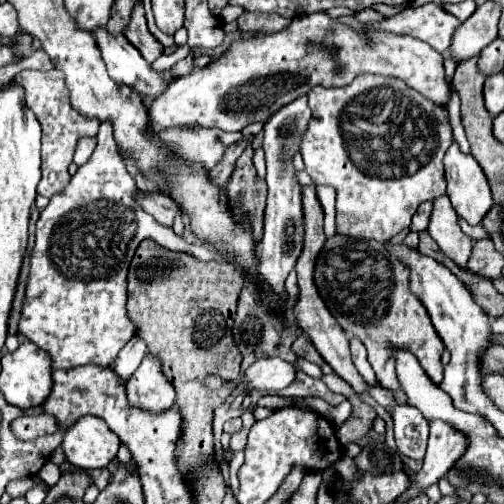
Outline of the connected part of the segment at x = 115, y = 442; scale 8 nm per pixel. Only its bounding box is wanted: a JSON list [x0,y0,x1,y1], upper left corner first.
[62,416,120,470]

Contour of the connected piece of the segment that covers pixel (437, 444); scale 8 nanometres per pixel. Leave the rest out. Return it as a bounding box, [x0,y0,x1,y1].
[398,420,470,502]

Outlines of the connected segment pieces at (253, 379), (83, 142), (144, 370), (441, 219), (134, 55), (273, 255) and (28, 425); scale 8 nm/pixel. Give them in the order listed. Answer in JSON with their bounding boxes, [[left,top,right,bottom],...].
[[242,358,296,390],[74,138,96,166],[128,354,174,410],[428,194,472,268],[92,26,164,100],[258,98,312,300],[12,414,58,441]]

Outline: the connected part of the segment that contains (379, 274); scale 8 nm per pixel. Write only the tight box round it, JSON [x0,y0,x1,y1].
[316,234,444,406]

